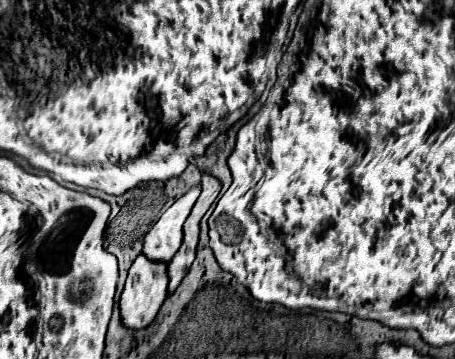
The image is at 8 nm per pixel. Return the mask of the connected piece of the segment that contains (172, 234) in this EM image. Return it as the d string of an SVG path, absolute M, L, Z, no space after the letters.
M193 187L191 191L187 191L149 229L149 233L145 235L145 243L143 243L143 255L147 259L171 263L183 239L183 223L191 207L195 205L199 193L201 193L201 187Z

